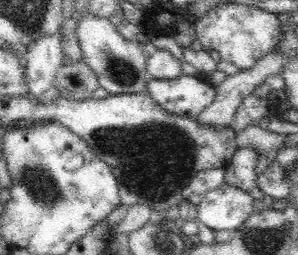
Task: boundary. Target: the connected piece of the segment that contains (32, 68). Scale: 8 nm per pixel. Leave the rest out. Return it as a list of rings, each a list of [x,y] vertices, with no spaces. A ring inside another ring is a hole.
[[[60,34],[42,36],[27,47],[25,82],[28,94],[38,98],[53,88],[55,74],[62,64]]]

